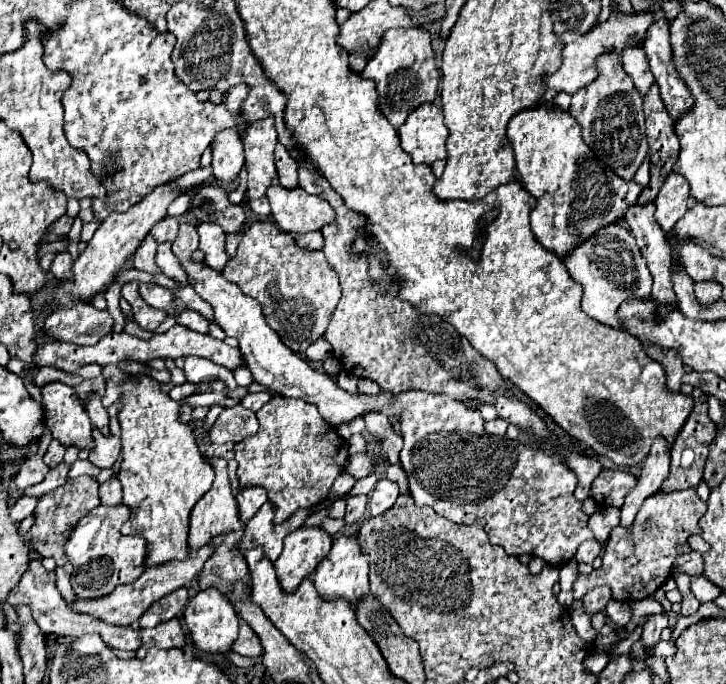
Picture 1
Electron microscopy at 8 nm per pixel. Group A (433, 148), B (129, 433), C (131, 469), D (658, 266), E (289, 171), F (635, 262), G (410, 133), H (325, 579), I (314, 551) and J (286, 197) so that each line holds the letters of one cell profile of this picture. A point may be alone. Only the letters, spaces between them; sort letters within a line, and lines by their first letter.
A G
B C
D
E
F
H
I
J

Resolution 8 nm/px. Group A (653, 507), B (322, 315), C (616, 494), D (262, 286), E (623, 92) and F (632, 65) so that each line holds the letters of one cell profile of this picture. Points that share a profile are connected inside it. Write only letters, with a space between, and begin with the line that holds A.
A
B D
C
E
F

